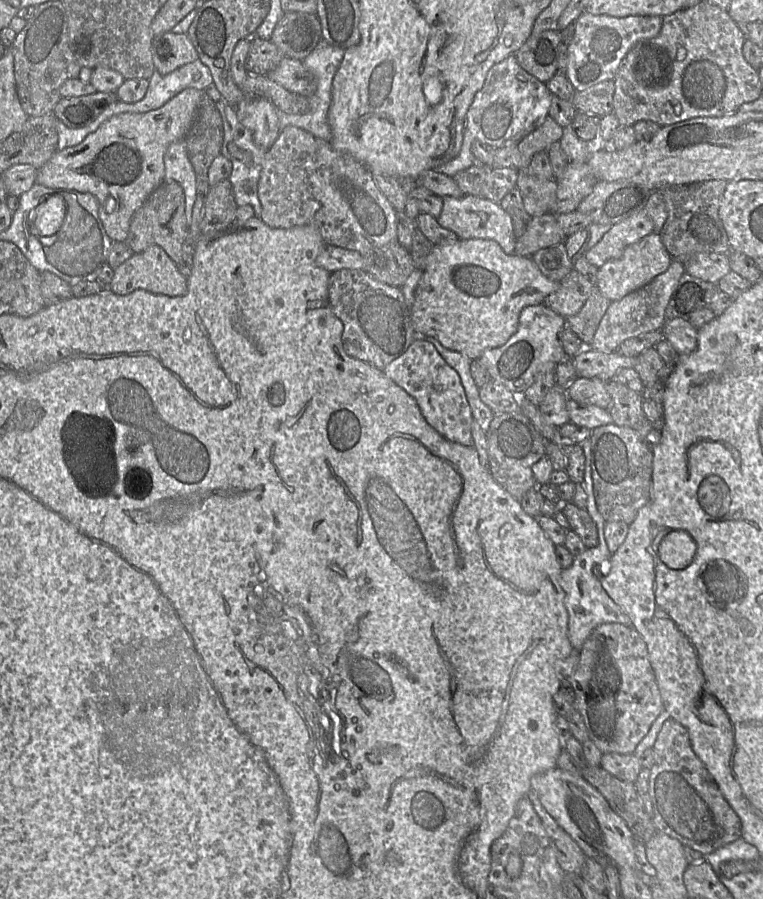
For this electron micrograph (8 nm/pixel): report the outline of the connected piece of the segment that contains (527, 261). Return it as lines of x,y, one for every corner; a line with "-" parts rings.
458,239
451,244
434,245
426,258
410,311
411,322
419,337
433,337
447,349
478,360
485,350
504,345
516,333
523,308
542,304
558,288
559,282
543,275
529,256
506,254
491,239

